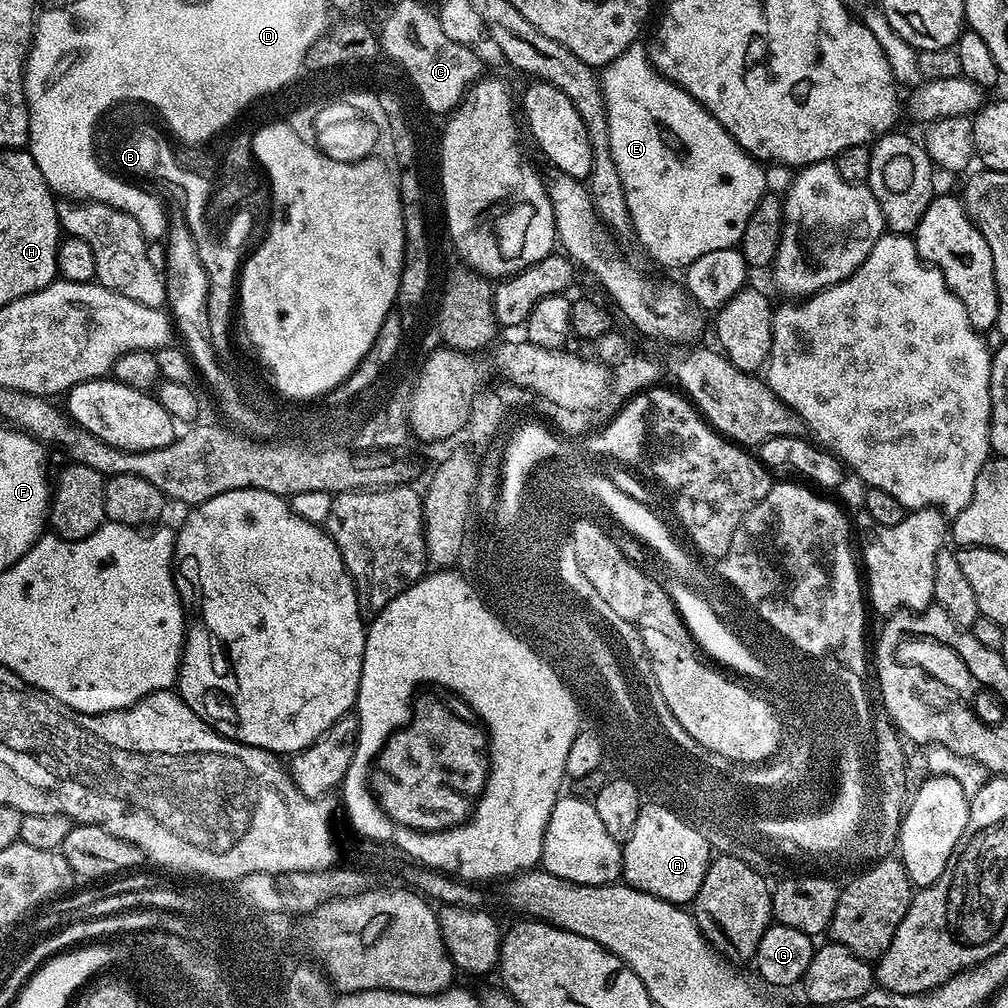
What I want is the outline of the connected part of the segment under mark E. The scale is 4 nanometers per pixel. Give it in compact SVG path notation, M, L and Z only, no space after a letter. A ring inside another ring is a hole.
M643 43L631 44L622 55L614 58L614 62L606 65L602 72L602 83L604 85L604 101L608 111L610 122L610 154L614 158L614 166L618 166L618 174L622 178L622 190L626 194L626 210L630 221L631 231L636 231L640 244L661 264L664 268L687 269L689 264L694 263L702 254L711 254L714 250L726 250L739 245L742 234L746 230L746 222L750 222L750 214L758 206L760 199L766 194L766 178L764 168L753 157L744 151L742 146L732 135L695 100L686 90L682 90L673 80L668 80L661 72L652 65L650 52Z

